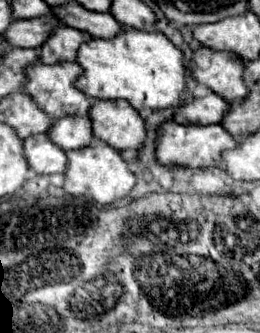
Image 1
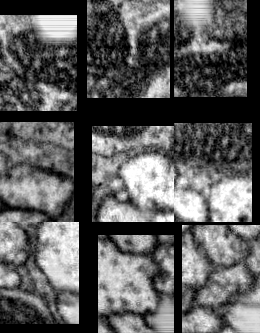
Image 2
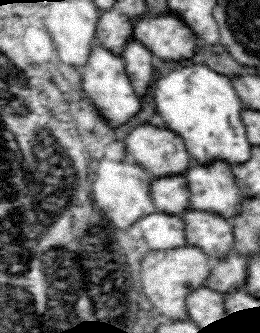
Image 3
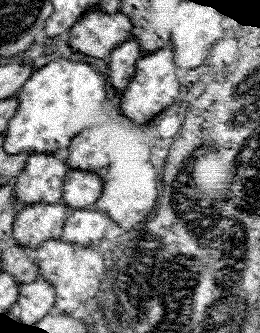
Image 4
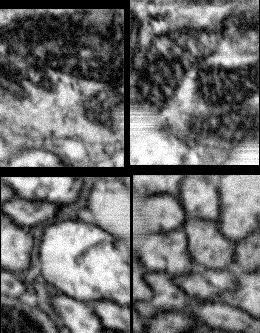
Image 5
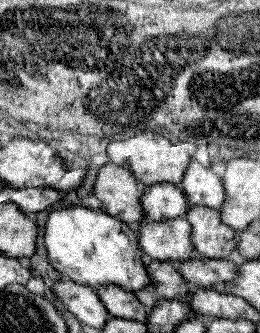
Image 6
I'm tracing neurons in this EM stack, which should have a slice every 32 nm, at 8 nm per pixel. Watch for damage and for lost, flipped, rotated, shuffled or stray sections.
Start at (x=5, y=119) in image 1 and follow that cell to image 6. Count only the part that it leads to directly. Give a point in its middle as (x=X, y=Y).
(x=214, y=239)

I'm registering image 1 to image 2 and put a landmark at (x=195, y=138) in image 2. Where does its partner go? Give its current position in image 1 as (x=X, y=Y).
(x=54, y=225)

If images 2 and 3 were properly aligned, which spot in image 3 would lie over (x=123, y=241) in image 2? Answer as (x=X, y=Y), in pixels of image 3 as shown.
(x=175, y=144)

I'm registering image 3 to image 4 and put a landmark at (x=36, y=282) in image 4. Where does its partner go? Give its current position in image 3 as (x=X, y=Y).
(x=204, y=287)

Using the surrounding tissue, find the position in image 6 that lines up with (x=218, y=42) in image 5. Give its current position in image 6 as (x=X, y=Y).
(x=211, y=46)

